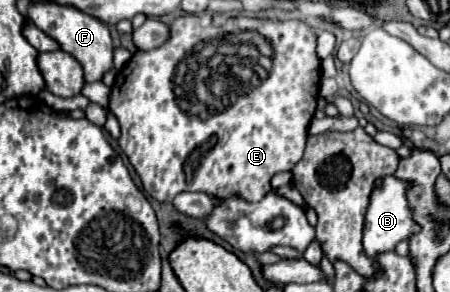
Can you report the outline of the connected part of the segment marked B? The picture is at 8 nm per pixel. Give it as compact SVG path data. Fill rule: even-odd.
M385 176L383 186L372 189L369 210L365 216L365 254L369 258L377 258L383 252L395 250L399 240L407 240L411 234L415 234L415 230L419 230L411 218L411 210L405 200L405 188L405 182Z

